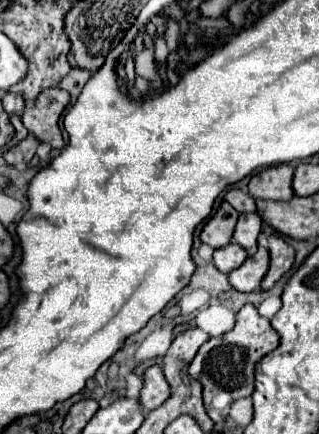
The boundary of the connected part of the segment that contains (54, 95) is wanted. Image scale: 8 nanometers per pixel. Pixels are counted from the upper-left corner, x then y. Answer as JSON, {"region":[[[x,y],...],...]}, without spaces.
{"region":[[[61,88],[43,90],[31,108],[23,110],[25,128],[37,136],[39,142],[49,142],[53,148],[61,150],[63,136],[59,130],[59,116],[69,104],[69,92]]]}

